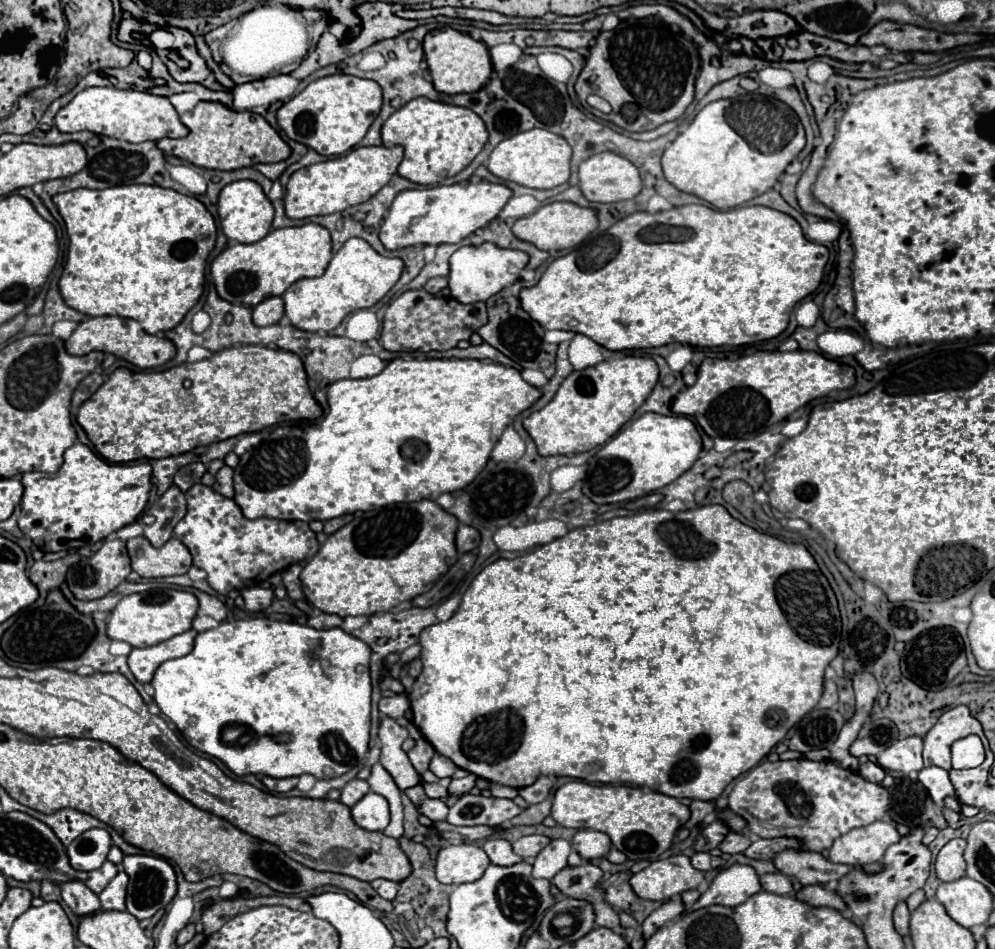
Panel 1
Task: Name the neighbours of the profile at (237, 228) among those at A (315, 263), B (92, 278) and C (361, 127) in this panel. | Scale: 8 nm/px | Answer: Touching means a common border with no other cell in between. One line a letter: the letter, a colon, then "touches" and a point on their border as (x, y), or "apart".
A: touches (252, 241)
B: touches (216, 220)
C: apart

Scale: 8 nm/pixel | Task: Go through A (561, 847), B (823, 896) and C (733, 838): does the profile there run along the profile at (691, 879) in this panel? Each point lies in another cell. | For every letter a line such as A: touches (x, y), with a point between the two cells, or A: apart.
A: apart
B: apart
C: apart

